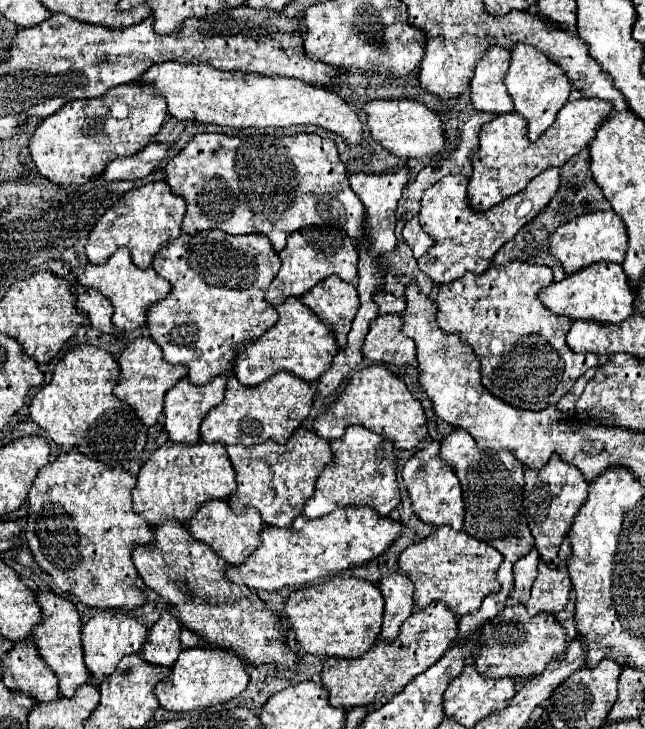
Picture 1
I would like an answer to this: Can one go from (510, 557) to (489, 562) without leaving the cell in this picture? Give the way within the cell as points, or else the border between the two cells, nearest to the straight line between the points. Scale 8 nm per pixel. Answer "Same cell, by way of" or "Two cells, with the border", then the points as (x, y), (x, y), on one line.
Two cells, with the border (483, 601), (488, 595), (500, 592), (501, 585), (497, 580), (496, 573), (504, 558), (496, 548), (478, 538), (469, 536), (465, 531)

